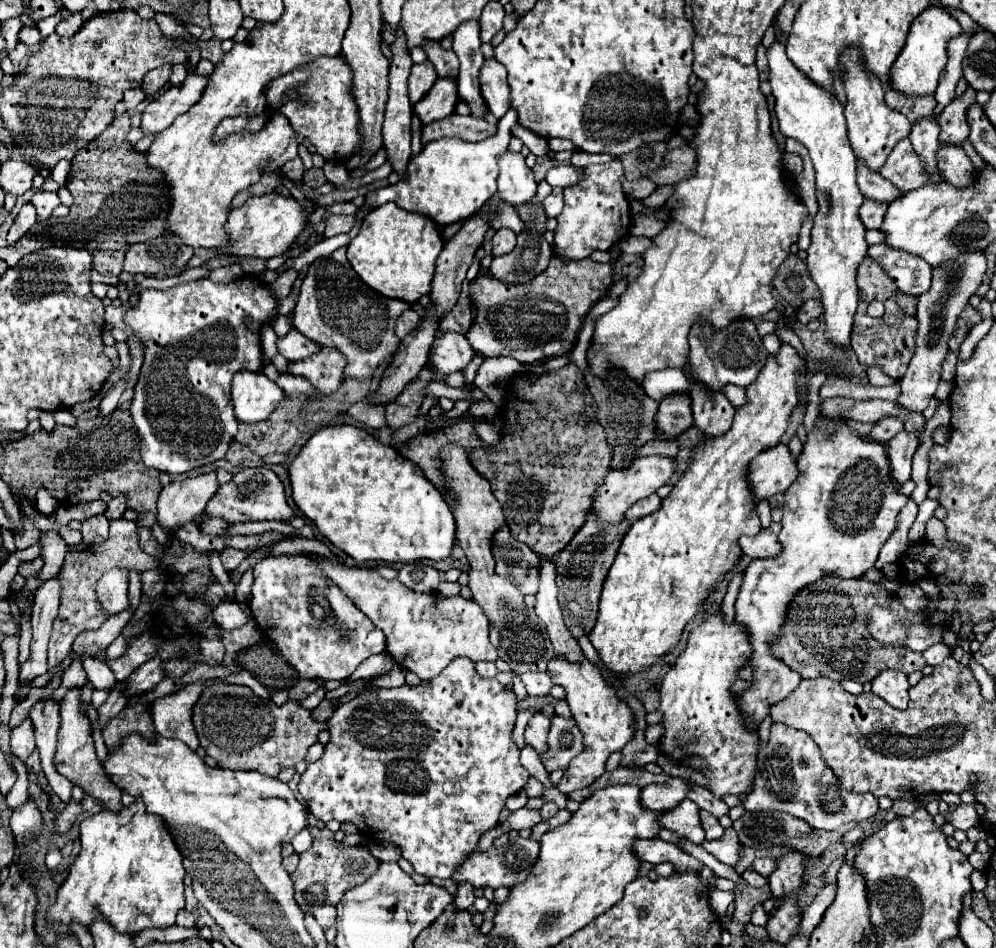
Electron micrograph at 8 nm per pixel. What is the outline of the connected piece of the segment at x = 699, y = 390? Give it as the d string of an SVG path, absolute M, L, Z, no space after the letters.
M695 381L689 383L691 383L691 409L695 425L701 429L701 433L709 437L725 435L733 425L735 407L723 393L721 395L711 393Z

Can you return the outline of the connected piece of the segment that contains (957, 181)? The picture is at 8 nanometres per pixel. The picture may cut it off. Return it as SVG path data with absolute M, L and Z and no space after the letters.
M941 145L937 151L937 163L945 181L955 187L969 187L977 177L977 169L961 147Z

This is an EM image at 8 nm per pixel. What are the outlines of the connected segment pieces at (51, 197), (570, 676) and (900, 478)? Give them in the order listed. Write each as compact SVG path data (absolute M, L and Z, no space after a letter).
M37 191L31 199L31 203L37 209L37 217L39 219L47 219L51 215L51 211L61 203L57 193L49 193L49 191Z
M555 655L547 665L547 673L551 675L555 685L561 685L565 689L565 701L569 703L573 719L577 721L577 727L581 727L585 739L585 751L571 759L558 784L560 792L567 796L577 789L589 787L595 779L599 779L605 771L605 761L609 759L609 755L627 745L635 731L633 711L625 701L619 701L615 697L615 689L605 683L599 667L593 665L587 657L581 659L581 663L569 663L567 659L557 659Z
M901 431L887 443L889 467L897 483L905 483L911 477L911 459L917 451L917 437L913 433Z

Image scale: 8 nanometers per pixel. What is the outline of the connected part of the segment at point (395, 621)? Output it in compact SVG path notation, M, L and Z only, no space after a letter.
M311 555L309 559L321 567L323 575L327 579L331 579L373 621L373 625L377 629L381 629L385 633L389 655L405 669L417 673L421 679L437 677L449 665L449 661L453 661L455 657L469 657L471 661L495 661L497 659L497 649L489 643L489 621L483 615L481 607L477 607L475 601L467 601L461 595L453 597L453 599L445 599L437 593L431 593L431 595L415 593L415 591L407 589L401 581L397 581L397 579L387 581L371 569L339 567L337 557L325 557L319 561L315 555Z

